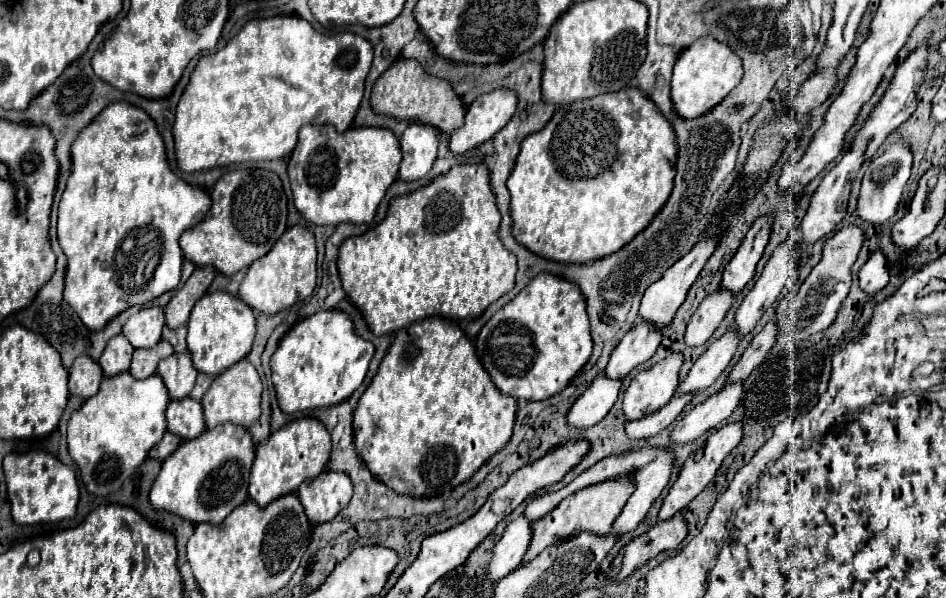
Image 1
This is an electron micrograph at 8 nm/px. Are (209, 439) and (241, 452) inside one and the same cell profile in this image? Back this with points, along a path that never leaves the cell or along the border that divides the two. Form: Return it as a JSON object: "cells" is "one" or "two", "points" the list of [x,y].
{"cells":"one","points":[[227,442]]}

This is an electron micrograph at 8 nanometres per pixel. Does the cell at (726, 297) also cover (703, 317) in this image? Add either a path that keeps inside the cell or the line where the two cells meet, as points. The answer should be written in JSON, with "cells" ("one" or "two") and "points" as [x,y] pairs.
{"cells":"one","points":[[713,311]]}

